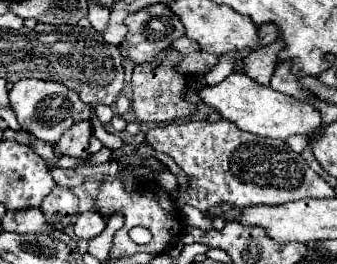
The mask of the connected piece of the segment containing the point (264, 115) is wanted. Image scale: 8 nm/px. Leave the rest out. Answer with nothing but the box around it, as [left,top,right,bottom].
[199,73,321,141]

